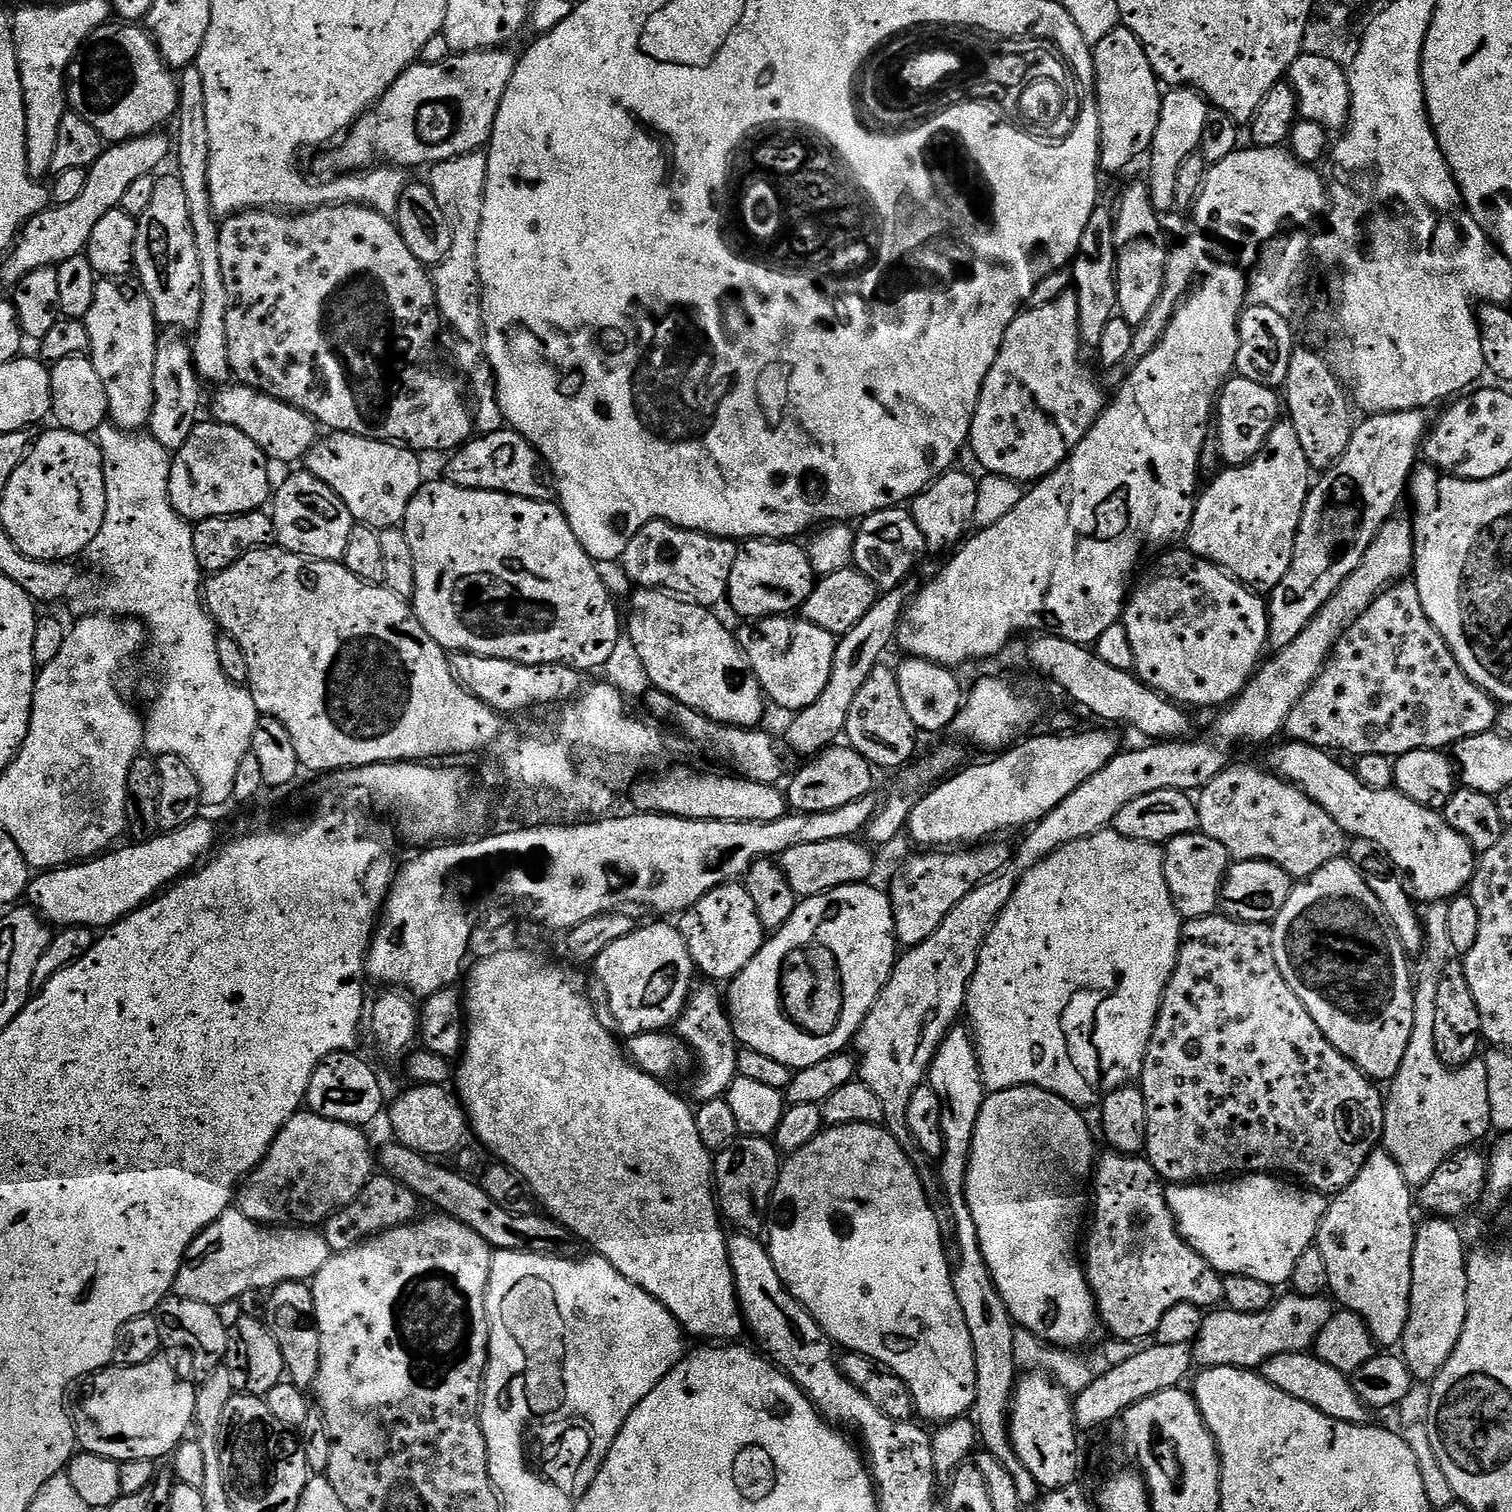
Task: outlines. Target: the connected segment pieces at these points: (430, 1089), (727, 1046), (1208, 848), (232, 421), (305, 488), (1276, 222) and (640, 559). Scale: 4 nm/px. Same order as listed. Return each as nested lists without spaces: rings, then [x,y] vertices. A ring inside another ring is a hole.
[[[413,1083],[396,1101],[391,1101],[386,1120],[392,1123],[395,1143],[416,1151],[427,1158],[444,1158],[461,1147],[460,1143],[470,1132],[467,1116],[457,1097],[443,1084]],[[457,1147],[457,1148],[456,1148]],[[456,1148],[456,1149],[455,1149]]]
[[[704,982],[701,988],[699,985],[688,997],[688,1004],[674,1025],[675,1035],[694,1053],[694,1068],[697,1068],[697,1072],[692,1080],[691,1099],[696,1102],[721,1099],[738,1075],[736,1067],[741,1045],[732,1029],[725,997],[721,989],[719,992],[716,988],[719,987],[712,982]]]
[[[1197,830],[1169,840],[1163,849],[1166,886],[1170,886],[1170,898],[1174,898],[1174,906],[1181,918],[1190,921],[1213,915],[1217,911],[1220,892],[1224,889],[1224,879],[1230,867],[1226,846]]]
[[[229,382],[219,385],[212,396],[211,419],[217,424],[234,426],[262,450],[269,461],[296,464],[307,457],[318,439],[318,425],[312,417],[293,404],[282,402],[270,394],[251,388],[248,384]]]
[[[296,470],[289,480],[279,481],[270,500],[270,515],[276,531],[276,544],[309,560],[343,561],[346,554],[346,542],[350,542],[350,530],[353,526],[352,515],[348,507],[318,478],[306,470]]]
[[[1237,147],[1204,173],[1200,192],[1190,209],[1201,233],[1228,244],[1258,244],[1293,229],[1307,229],[1330,207],[1328,184],[1311,164],[1279,148]]]
[[[651,520],[626,546],[622,557],[624,572],[633,580],[633,585],[642,588],[658,588],[671,592],[693,604],[701,604],[704,608],[715,609],[716,603],[723,601],[728,594],[730,570],[734,566],[737,541],[725,540],[718,536],[710,536],[706,532],[691,532],[689,528],[679,528],[676,524],[668,524],[665,520]]]

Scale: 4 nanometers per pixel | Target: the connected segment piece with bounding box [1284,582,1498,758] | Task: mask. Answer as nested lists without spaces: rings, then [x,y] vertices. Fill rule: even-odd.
[[[1397,582],[1381,592],[1373,604],[1353,624],[1348,625],[1343,634],[1336,639],[1336,645],[1332,647],[1332,653],[1328,656],[1328,661],[1325,662],[1318,678],[1306,690],[1306,694],[1300,699],[1298,706],[1294,706],[1294,710],[1290,710],[1290,718],[1286,718],[1284,723],[1284,732],[1289,741],[1297,744],[1309,744],[1315,748],[1331,750],[1333,753],[1345,752],[1346,755],[1352,756],[1351,758],[1359,758],[1366,754],[1382,754],[1395,758],[1402,754],[1410,754],[1410,750],[1434,752],[1451,749],[1466,738],[1474,738],[1478,734],[1493,731],[1496,728],[1497,715],[1497,701],[1493,700],[1489,692],[1484,692],[1479,688],[1462,670],[1462,666],[1458,666],[1450,646],[1444,641],[1442,634],[1438,634],[1438,630],[1430,622],[1430,618],[1426,618],[1426,610],[1422,610],[1422,598],[1418,598],[1415,583]]]

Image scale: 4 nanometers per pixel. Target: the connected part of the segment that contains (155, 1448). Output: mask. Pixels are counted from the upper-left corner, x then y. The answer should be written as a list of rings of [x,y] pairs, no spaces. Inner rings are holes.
[[[164,1359],[142,1362],[138,1366],[109,1366],[91,1377],[92,1393],[88,1400],[81,1402],[77,1412],[71,1413],[77,1443],[83,1451],[108,1457],[120,1464],[134,1458],[159,1461],[169,1457],[177,1445],[184,1442],[196,1419],[197,1389],[180,1380],[175,1366]]]

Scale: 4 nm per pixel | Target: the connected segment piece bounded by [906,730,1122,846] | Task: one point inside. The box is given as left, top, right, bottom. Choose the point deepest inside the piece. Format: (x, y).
(1014, 790)

